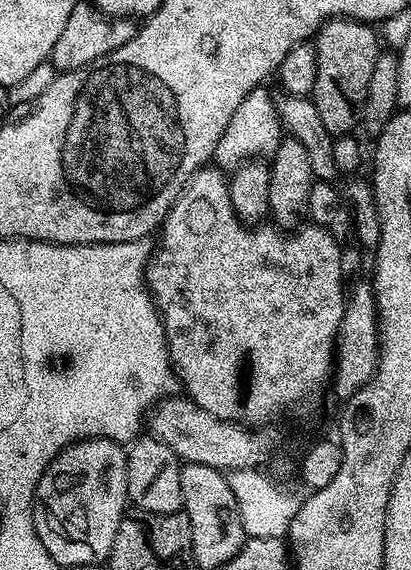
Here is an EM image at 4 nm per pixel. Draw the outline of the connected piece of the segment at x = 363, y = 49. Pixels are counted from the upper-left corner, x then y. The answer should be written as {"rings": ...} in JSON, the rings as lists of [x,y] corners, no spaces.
{"rings":[[[331,18],[321,25],[315,35],[317,48],[317,75],[311,100],[323,119],[323,128],[334,136],[347,134],[358,129],[361,121],[363,100],[367,100],[367,84],[371,84],[371,71],[375,68],[375,60],[383,52],[383,46],[377,43],[377,34],[372,25],[358,22],[356,18]]]}

